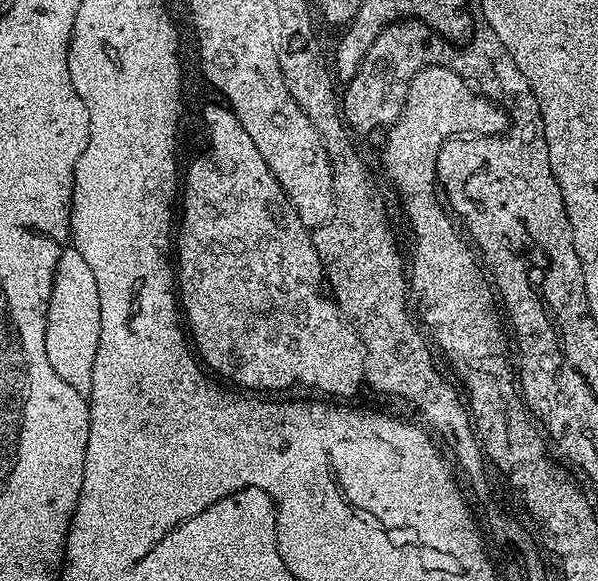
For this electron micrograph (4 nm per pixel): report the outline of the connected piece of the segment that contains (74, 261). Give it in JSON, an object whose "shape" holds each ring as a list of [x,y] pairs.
{"shape":[[[69,245],[61,252],[61,260],[57,263],[57,272],[53,278],[51,301],[47,309],[47,329],[45,344],[47,345],[47,361],[51,361],[51,369],[71,385],[80,395],[88,397],[91,393],[91,373],[95,369],[95,353],[99,353],[99,285],[95,285],[95,277],[91,277],[91,265],[83,258],[77,248]]]}

